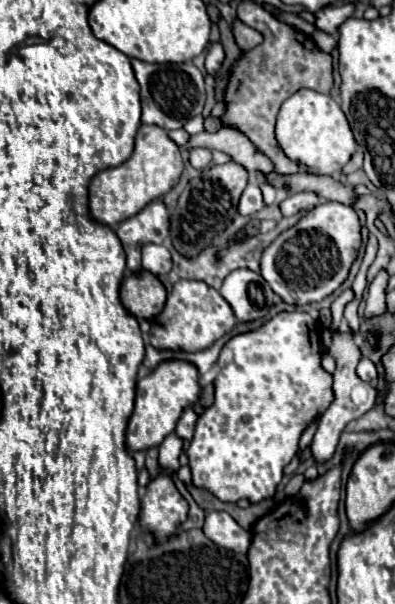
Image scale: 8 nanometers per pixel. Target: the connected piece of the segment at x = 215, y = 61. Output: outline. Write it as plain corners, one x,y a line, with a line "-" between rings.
211,43
211,47
209,47
209,53
207,53
207,59
205,59
205,69
207,69
207,73
211,73
211,75
215,75
215,71
221,67
221,63
223,63
223,47
221,47
221,43

